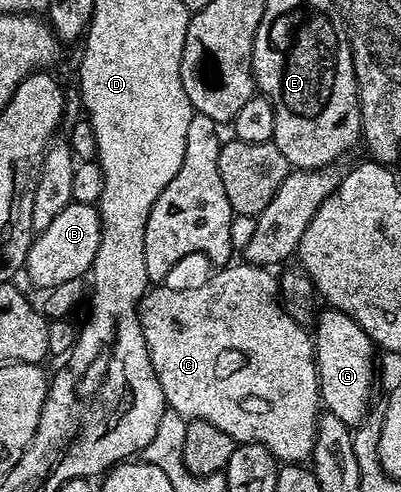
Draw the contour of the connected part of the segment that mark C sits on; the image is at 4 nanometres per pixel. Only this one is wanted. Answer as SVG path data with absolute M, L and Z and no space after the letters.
M232 263L217 268L209 281L204 281L201 285L192 285L189 289L171 289L171 284L168 283L149 288L143 301L140 302L138 316L142 335L146 339L146 347L150 351L150 363L154 367L154 375L158 375L158 383L162 387L164 404L186 419L205 420L206 423L218 427L219 431L224 431L230 439L234 439L239 444L266 446L279 462L287 464L307 462L311 458L315 445L316 427L320 415L319 381L313 338L305 326L296 323L286 313L284 305L280 301L279 278L269 268L247 263L236 264Z

